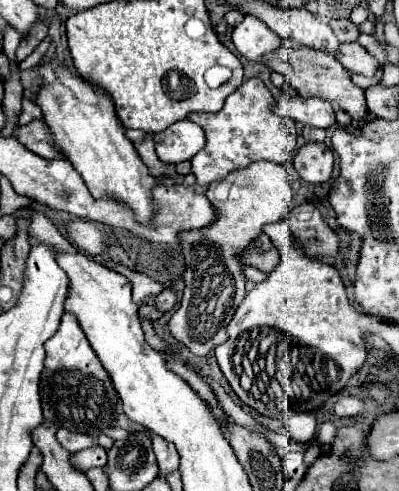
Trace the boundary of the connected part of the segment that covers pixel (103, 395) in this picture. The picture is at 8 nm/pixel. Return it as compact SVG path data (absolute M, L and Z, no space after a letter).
M66 312L62 316L58 332L44 344L46 368L40 382L40 396L44 408L44 420L60 428L88 434L90 430L106 430L118 416L120 398L112 386L108 372L92 352L78 320Z

